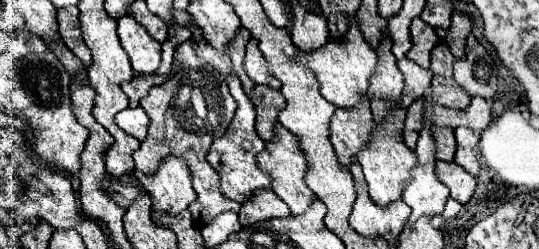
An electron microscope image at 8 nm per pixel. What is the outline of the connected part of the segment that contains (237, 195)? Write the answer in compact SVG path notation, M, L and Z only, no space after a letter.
M203 39L195 43L195 53L197 53L203 61L207 61L209 65L213 65L219 73L225 75L225 79L227 79L227 83L229 83L229 91L231 91L231 95L237 99L235 117L233 117L233 121L231 121L227 133L221 135L221 137L217 137L217 139L213 141L213 145L211 145L211 149L209 149L209 153L207 153L207 161L209 161L209 165L211 165L211 167L219 173L219 177L221 177L221 191L223 191L223 195L229 197L229 199L233 199L233 201L237 201L237 203L245 203L245 201L249 201L249 199L255 195L255 191L259 191L259 189L271 189L271 183L273 183L271 175L269 175L267 171L263 171L263 169L257 165L257 153L261 153L261 151L265 149L265 143L261 141L261 137L259 137L257 131L255 131L255 105L253 105L253 103L249 101L249 97L243 93L241 81L239 81L239 77L235 75L235 71L233 71L233 67L231 67L231 61L229 61L229 57L227 57L225 53L215 51L215 49L213 49L207 41L203 41Z

